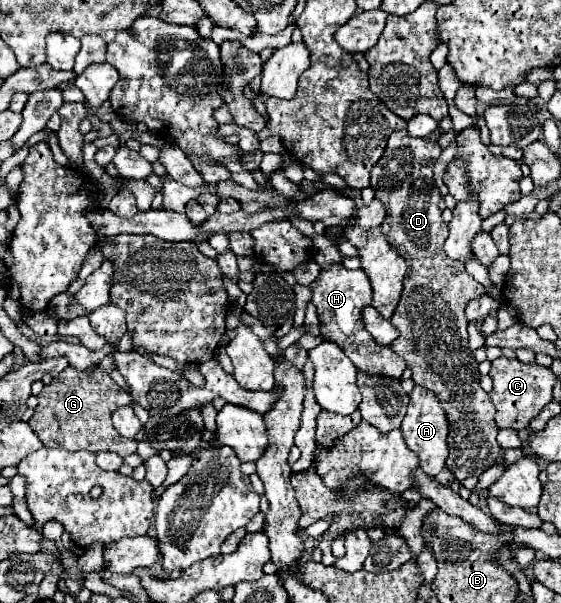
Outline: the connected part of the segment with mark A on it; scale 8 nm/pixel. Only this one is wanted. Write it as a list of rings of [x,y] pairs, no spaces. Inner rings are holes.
[[[420,385],[412,389],[408,411],[402,421],[402,435],[406,445],[420,457],[420,469],[430,477],[436,477],[442,471],[448,455],[448,419],[438,403],[438,397],[430,389]]]

